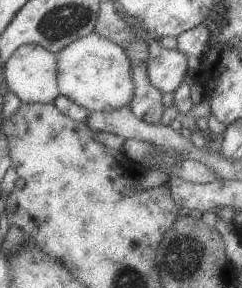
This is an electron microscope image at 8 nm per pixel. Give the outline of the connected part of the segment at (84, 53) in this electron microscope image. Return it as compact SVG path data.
M96 32L77 39L57 53L57 82L61 96L89 112L111 112L129 106L134 93L129 57L123 46L116 45Z

